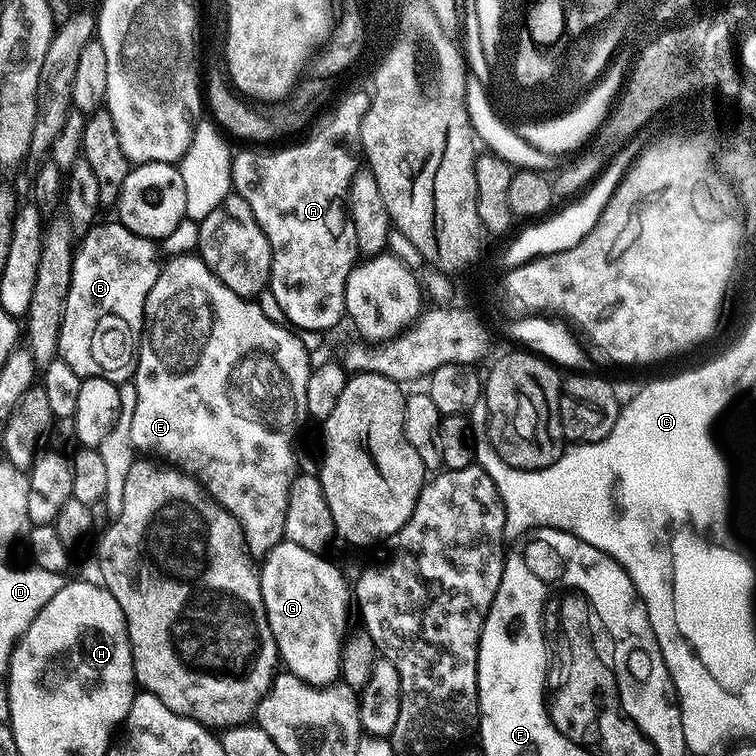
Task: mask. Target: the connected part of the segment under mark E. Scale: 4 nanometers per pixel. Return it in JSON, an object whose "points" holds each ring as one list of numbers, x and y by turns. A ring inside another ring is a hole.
{"points":[[199,255,176,256,173,260,163,261,154,286,150,286,150,294,146,294,144,307,144,334,140,344,138,359,134,365,134,381,137,388,134,418,131,423,131,441,135,451,140,454,151,454,163,458,169,465,179,471,187,472,192,479,214,497,232,517,239,522,244,531,248,553,253,558,262,558,279,540,284,539,286,530,286,502,290,494,292,479,298,474,296,456,292,453,292,443,296,440,296,431,300,423,308,416,306,404,307,380,310,378,313,365,308,365,310,352,305,348,291,327,283,323,275,324,262,309,256,305,255,299,234,294,230,286,226,286,206,266]]}

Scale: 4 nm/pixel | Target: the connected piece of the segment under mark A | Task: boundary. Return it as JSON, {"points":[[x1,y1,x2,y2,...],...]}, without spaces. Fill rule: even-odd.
{"points":[[355,90,356,92,348,92,340,101,333,103,315,121,314,127,307,133,301,144,292,144,289,148,280,148,277,152,264,153,264,150,256,150,260,152,236,152,232,158,232,187,235,195,240,196,250,206,250,210,254,210,254,218,258,222,258,226,262,226,262,234,266,234,266,238,270,242,270,250,272,251,272,278,270,281,270,293,276,299,276,304,280,307,280,312,285,316,283,319,287,321,293,329,301,328,302,330,316,331,321,334,327,333,327,328,332,328,341,319,345,319,344,295,346,294,346,278,350,274,350,270,354,267,354,260,344,256,348,254,334,254,334,218,336,218,336,208,338,206,346,206,348,199,348,187,356,169,358,167,358,153,361,151,360,131,362,130,362,118,366,114,366,110,372,101,371,95,364,90]]}

